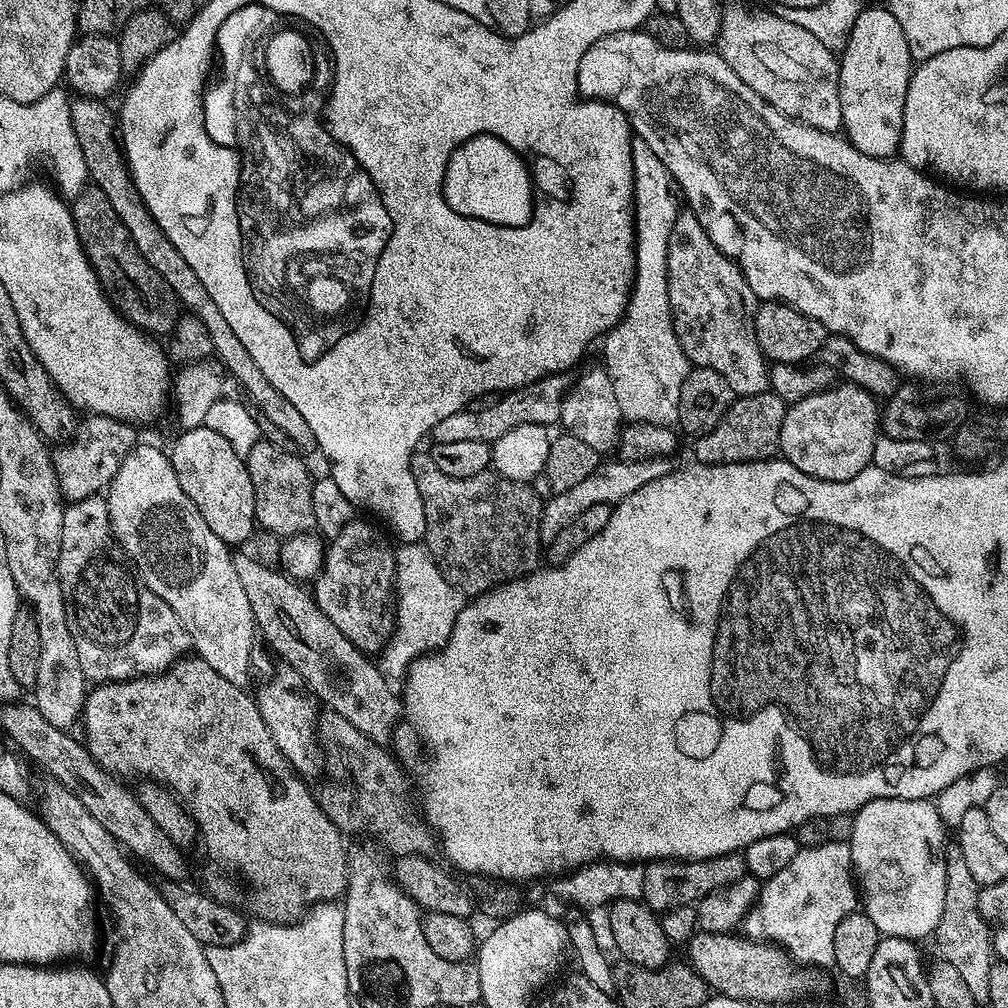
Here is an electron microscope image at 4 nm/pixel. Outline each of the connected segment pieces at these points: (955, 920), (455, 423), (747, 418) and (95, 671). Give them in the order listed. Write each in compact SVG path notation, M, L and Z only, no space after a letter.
M952 842L945 847L946 862L946 898L942 902L942 918L938 918L938 926L934 933L934 941L940 947L942 960L958 970L966 984L967 990L973 995L975 1003L987 1005L990 994L990 970L994 963L992 936L990 926L985 923L978 910L978 894L981 884L974 882L970 869L966 867L966 858L962 858L959 843Z
M564 374L544 376L538 382L527 384L526 387L518 388L514 392L505 392L499 398L488 402L493 402L493 404L485 403L483 405L485 408L481 412L465 410L450 414L450 418L442 418L442 422L438 422L438 426L432 428L431 439L434 438L433 441L436 444L478 442L491 445L498 438L502 438L502 434L514 430L514 426L522 426L523 424L552 426L552 423L556 424L560 420L561 401L569 384L569 377Z
M771 390L733 399L718 426L714 426L710 434L695 437L695 459L702 464L749 464L771 460L780 452L782 422L787 413L784 400Z
M100 494L71 501L62 514L62 546L56 577L62 586L78 662L85 677L92 682L156 676L193 651L192 639L178 614L174 614L174 610L170 610L170 606L133 573L132 577L128 573L129 565L120 564L119 555L90 556L88 544L94 538L92 534L98 524L104 524L107 516L108 501Z

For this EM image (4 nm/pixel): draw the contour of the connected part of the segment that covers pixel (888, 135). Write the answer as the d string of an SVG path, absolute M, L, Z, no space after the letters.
M861 9L840 61L839 100L847 139L867 156L893 157L900 147L906 90L914 71L914 61L909 40L891 9Z

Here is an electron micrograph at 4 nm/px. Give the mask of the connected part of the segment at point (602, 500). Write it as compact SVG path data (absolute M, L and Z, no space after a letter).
M612 458L609 464L601 463L578 486L570 486L570 490L564 491L557 496L547 497L544 505L544 512L540 516L541 533L554 537L565 528L582 510L590 510L590 506L599 504L621 504L630 494L651 486L655 480L662 480L670 471L667 459L654 459L646 461L624 461L619 458Z

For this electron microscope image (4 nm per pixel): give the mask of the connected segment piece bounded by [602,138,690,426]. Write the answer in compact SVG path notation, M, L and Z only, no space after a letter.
M633 139L632 161L634 162L632 207L636 213L636 278L632 282L632 295L628 298L624 315L603 337L604 361L602 364L609 373L615 397L618 398L618 406L621 407L621 414L625 421L672 426L680 419L682 386L690 371L688 359L672 325L672 306L668 293L668 247L678 215L676 196L672 193L674 181L668 175L666 166L658 158L658 154L654 154L654 150L650 150L650 146L646 146L644 140Z

